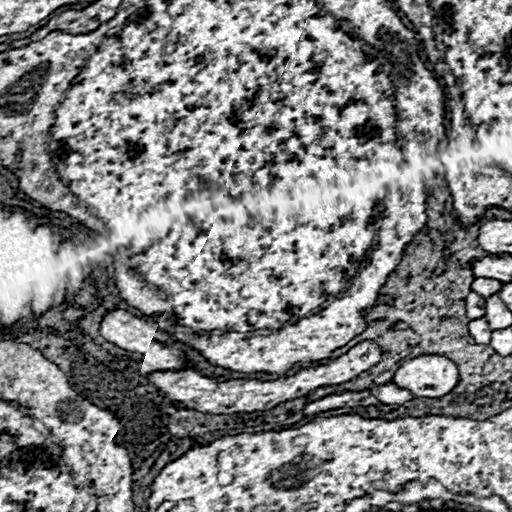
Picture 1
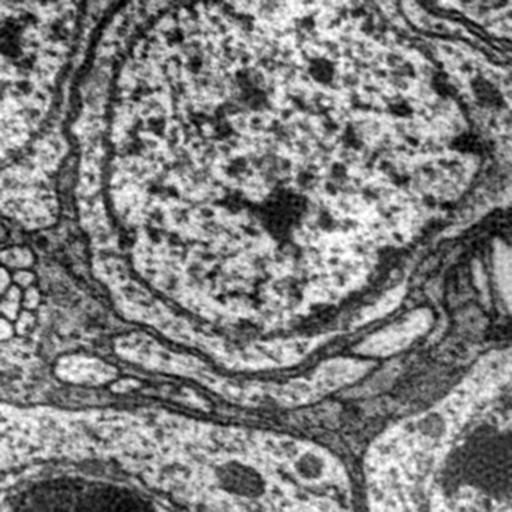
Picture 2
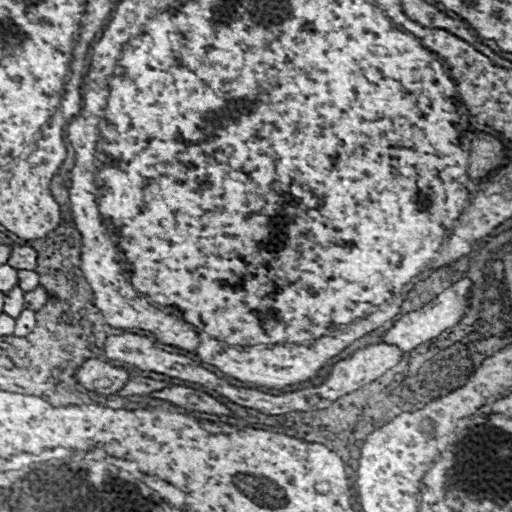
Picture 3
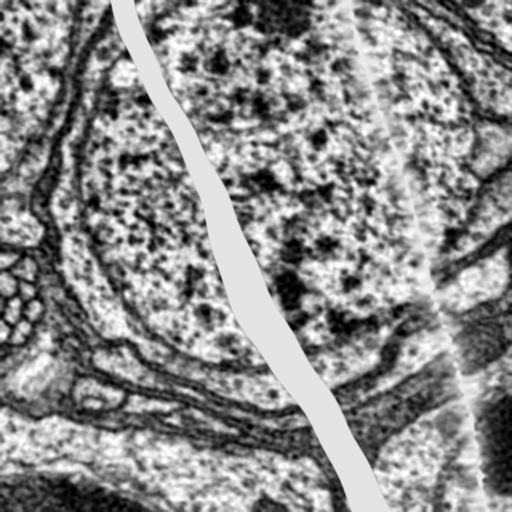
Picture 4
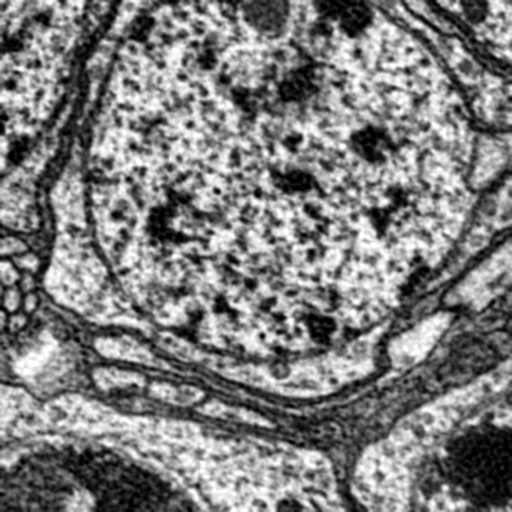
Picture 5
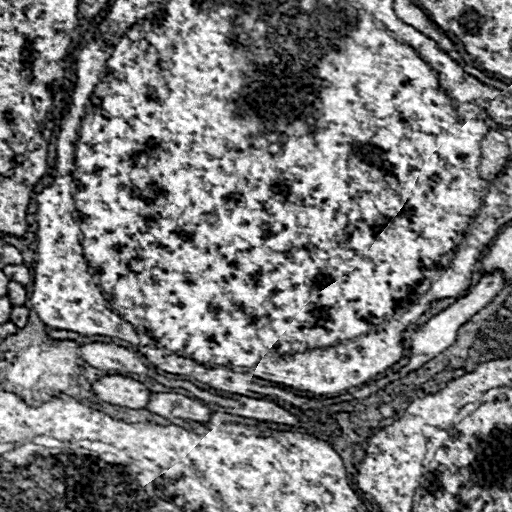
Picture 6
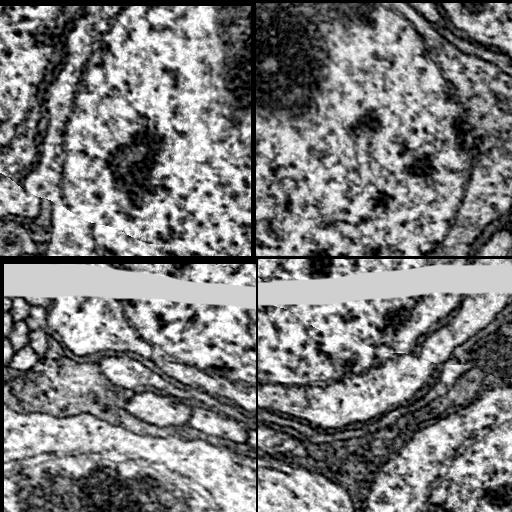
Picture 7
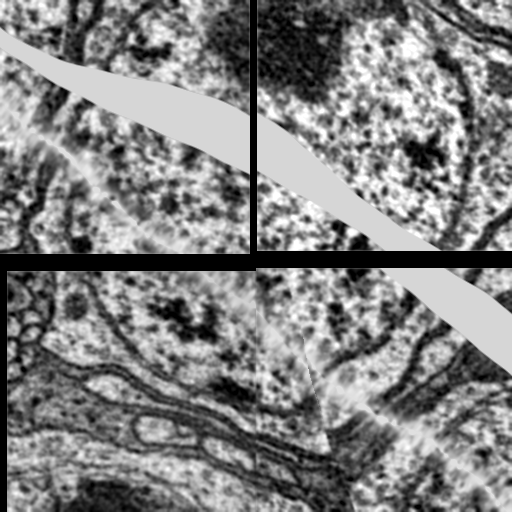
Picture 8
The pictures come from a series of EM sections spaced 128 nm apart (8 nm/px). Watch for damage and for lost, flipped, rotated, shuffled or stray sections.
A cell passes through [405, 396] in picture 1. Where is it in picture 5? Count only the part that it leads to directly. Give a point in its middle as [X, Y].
[161, 391]

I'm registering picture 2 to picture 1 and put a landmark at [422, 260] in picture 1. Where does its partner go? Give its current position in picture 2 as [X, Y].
[80, 251]

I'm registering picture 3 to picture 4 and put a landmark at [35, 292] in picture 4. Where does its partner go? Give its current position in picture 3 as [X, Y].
[36, 283]

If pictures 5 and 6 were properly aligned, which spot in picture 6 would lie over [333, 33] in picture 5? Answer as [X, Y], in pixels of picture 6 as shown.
[325, 42]

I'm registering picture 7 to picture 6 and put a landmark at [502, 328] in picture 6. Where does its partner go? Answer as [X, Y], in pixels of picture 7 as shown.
[482, 350]

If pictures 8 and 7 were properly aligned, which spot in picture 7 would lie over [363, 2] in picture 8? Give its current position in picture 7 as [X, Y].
[349, 18]

